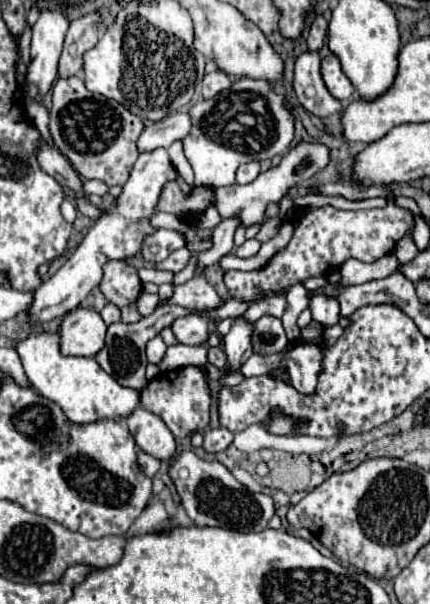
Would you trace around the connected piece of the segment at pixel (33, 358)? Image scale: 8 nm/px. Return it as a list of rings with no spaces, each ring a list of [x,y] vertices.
[[[31,334],[27,340],[17,344],[27,378],[33,388],[61,406],[71,422],[91,424],[97,420],[123,420],[139,406],[139,392],[127,386],[121,386],[113,376],[109,376],[95,358],[75,358],[63,356],[59,352],[57,334]]]

